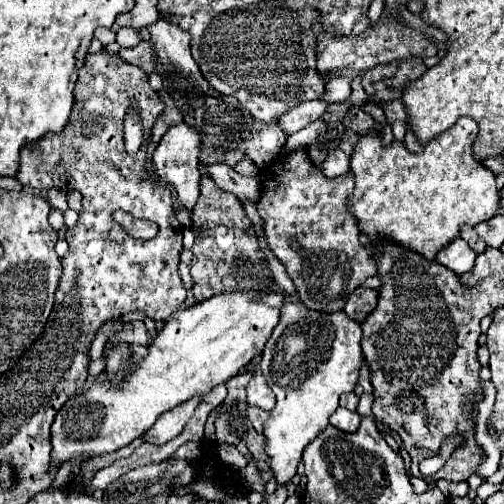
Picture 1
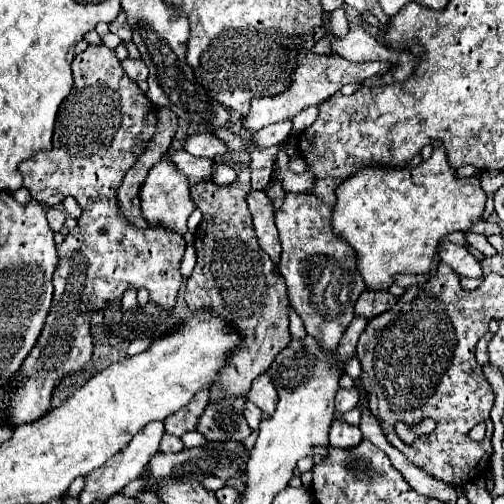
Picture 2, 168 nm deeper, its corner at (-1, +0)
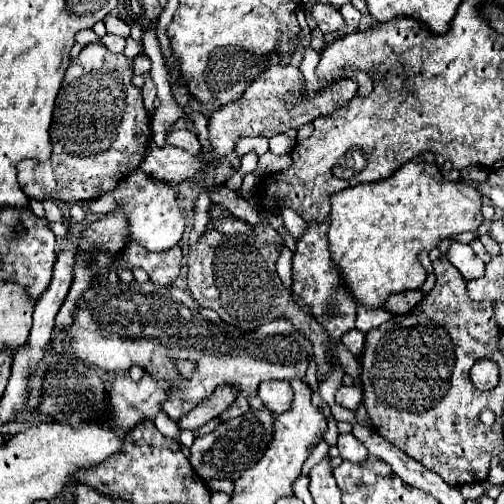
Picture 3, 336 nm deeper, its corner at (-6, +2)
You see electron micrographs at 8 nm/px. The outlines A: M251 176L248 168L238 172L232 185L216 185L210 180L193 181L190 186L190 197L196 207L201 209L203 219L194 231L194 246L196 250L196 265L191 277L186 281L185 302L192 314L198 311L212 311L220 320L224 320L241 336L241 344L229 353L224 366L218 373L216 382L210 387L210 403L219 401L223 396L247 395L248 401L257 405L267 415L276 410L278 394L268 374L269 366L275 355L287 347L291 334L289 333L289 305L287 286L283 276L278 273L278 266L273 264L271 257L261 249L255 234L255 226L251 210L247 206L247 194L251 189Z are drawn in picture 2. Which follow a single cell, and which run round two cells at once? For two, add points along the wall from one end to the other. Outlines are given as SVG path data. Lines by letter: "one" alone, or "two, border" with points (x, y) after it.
A: two, border (267, 372), (259, 374), (252, 381), (247, 395)

